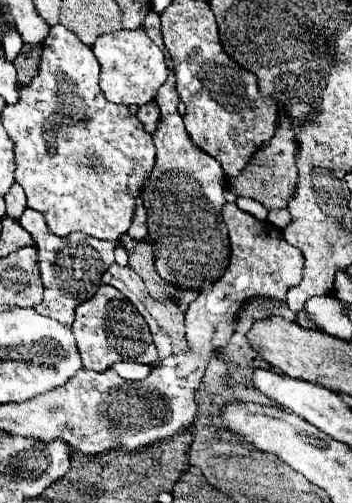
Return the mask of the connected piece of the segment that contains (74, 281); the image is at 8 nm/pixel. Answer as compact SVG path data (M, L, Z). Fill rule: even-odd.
M26 209L20 217L20 225L32 235L38 249L38 267L42 271L42 283L44 283L44 299L34 309L50 319L56 319L64 325L74 323L74 309L76 305L88 301L100 287L104 271L114 263L114 249L122 247L120 241L100 241L94 237L88 237L84 233L72 233L68 237L54 235L46 219L36 213L34 209Z

